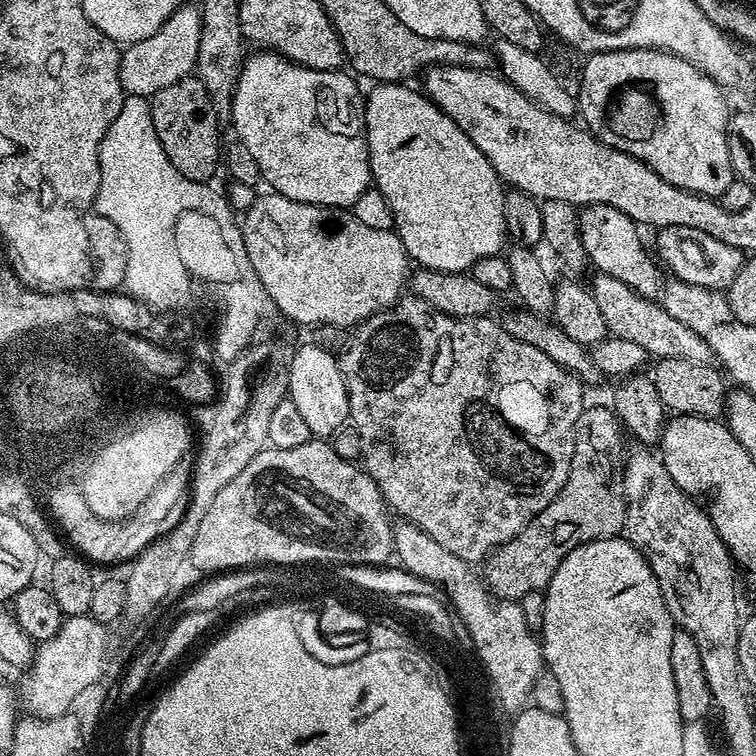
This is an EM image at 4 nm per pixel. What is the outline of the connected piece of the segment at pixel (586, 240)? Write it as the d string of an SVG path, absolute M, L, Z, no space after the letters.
M590 204L579 213L579 222L582 244L585 246L591 267L596 267L597 273L618 278L618 282L626 282L626 286L630 286L647 300L661 299L662 279L660 280L660 274L656 270L658 264L650 252L648 257L648 252L640 241L641 229L635 220L622 214L622 210L614 210L614 206Z

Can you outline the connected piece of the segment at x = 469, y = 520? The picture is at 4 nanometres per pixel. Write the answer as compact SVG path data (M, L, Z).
M404 294L395 304L375 312L370 318L366 318L351 329L348 345L339 361L340 373L348 391L350 424L358 430L362 438L363 467L379 486L384 503L389 509L397 517L400 515L407 523L418 526L426 534L430 534L436 546L446 546L450 554L467 560L473 566L479 565L487 560L489 554L514 539L537 514L546 510L546 506L550 506L552 499L562 490L572 465L576 423L586 407L585 385L573 372L568 372L562 366L558 366L558 362L542 354L542 350L526 346L526 342L511 336L503 323L496 321L495 324L488 316L474 318L447 316L442 314L442 310L434 310L430 302L422 302L422 298Z

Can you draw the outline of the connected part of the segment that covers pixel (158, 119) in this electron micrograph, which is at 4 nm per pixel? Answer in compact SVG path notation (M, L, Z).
M189 74L158 90L151 97L152 121L158 134L158 142L162 142L162 150L166 150L166 158L186 178L201 182L211 181L216 167L222 164L222 144L220 148L220 127L222 121L215 114L210 94L206 86L195 75Z

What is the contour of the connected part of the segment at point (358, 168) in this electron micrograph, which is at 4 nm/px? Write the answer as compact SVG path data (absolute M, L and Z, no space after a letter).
M256 50L256 53L251 56L252 53L243 61L236 89L233 91L230 126L236 131L235 139L242 146L246 146L246 150L250 150L254 162L258 162L258 170L263 183L265 185L268 183L267 187L271 191L277 192L279 196L294 198L294 202L317 204L329 210L351 209L352 204L358 202L361 194L372 184L372 171L368 161L368 138L364 130L364 101L366 96L363 91L360 93L360 88L356 85L358 83L357 77L344 70L331 72L330 70L307 68L301 64L294 63L293 60L288 59L286 56L281 56L275 50Z

